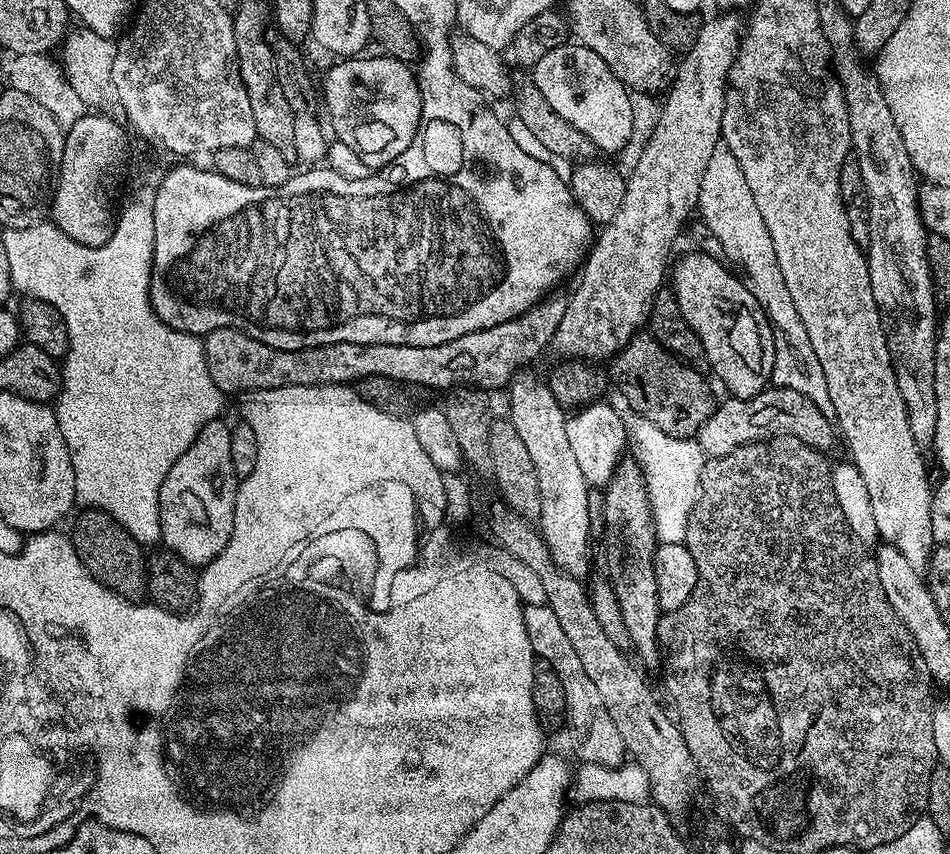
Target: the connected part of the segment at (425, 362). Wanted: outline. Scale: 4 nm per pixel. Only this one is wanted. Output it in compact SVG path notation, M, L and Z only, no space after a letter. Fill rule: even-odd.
M556 295L545 296L521 316L474 334L462 334L462 338L454 338L454 342L442 342L438 346L334 342L317 348L278 350L258 342L258 338L250 338L237 328L219 328L203 337L206 366L210 370L210 378L214 378L214 386L225 394L297 386L348 386L367 376L394 378L403 384L416 384L421 390L448 390L453 386L503 389L517 372L528 366L531 360L539 358L544 347L552 344L566 303L563 295Z

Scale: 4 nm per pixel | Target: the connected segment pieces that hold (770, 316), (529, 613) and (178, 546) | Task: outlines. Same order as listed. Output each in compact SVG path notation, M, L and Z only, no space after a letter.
M717 146L706 166L700 183L698 216L699 212L704 219L704 228L721 243L723 255L737 264L735 267L742 273L744 285L756 297L756 307L764 311L764 319L772 326L774 366L771 383L778 388L798 390L798 394L814 402L820 412L831 413L826 374L822 374L822 366L818 366L818 354L814 354L814 346L810 346L806 326L802 326L802 318L798 318L798 310L790 299L790 290L786 290L782 270L778 270L778 257L774 255L774 242L770 242L770 230L766 230L766 222L762 222L762 213L754 203L750 186L746 186L738 158L734 158L728 148Z
M547 604L524 605L524 634L530 638L533 653L539 659L550 662L554 674L562 681L562 690L566 694L566 724L574 735L580 739L580 760L589 764L601 764L614 768L626 760L624 743L610 722L610 714L606 714L606 706L602 706L602 694L590 678L586 678L586 670L582 670L582 661L574 654L574 646L570 646L570 638L566 638L566 630L562 630L554 610Z
M217 418L204 423L198 438L170 466L170 474L162 482L160 491L160 531L162 544L165 549L178 558L182 558L187 564L203 566L210 564L214 558L222 554L230 542L230 534L236 525L236 489L238 477L234 470L234 462L230 462L230 434L232 428L223 424L223 419Z

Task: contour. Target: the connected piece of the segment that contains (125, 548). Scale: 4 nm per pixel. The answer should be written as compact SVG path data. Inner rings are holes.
M85 507L83 511L72 524L70 539L84 570L124 600L143 601L148 591L145 549L110 514L98 508Z

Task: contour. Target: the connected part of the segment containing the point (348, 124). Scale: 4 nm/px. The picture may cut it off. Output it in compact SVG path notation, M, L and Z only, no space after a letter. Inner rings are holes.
M387 54L368 55L336 62L324 76L322 104L328 107L335 139L350 146L368 168L375 170L410 146L420 128L422 98L416 73L405 61Z

